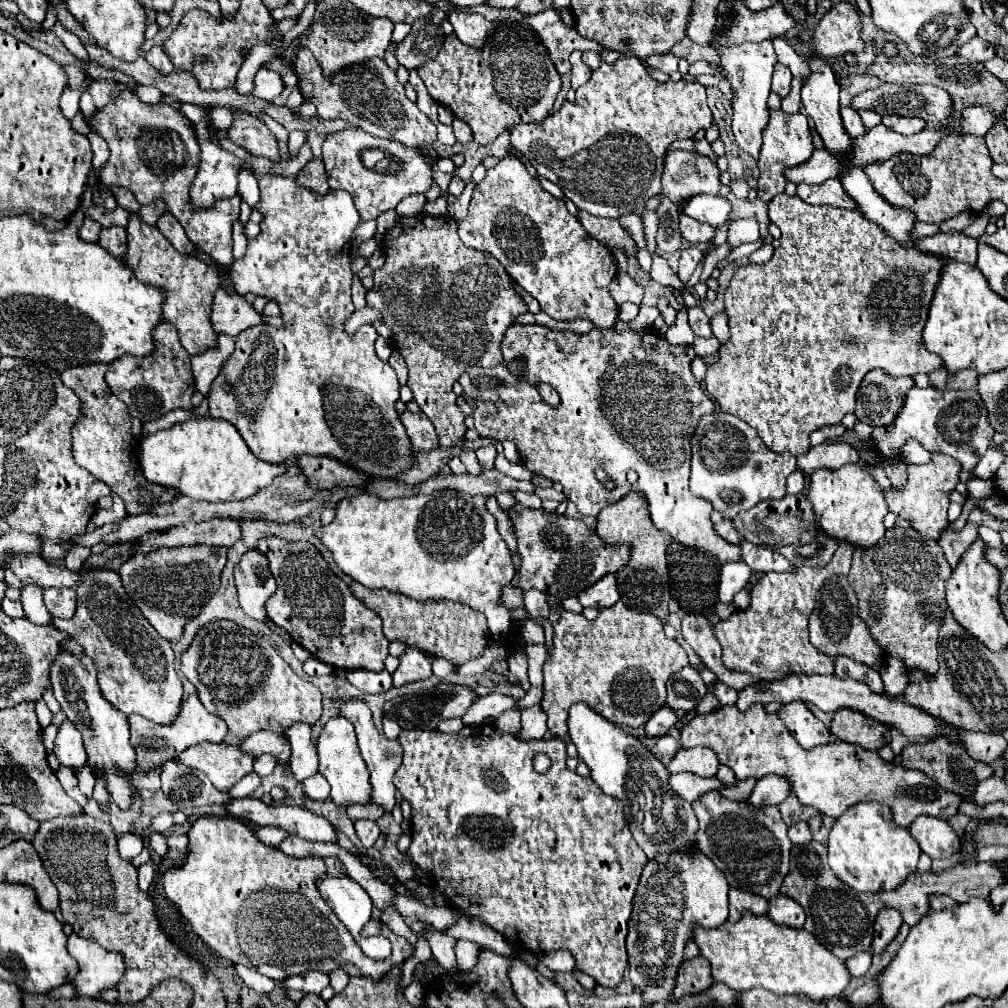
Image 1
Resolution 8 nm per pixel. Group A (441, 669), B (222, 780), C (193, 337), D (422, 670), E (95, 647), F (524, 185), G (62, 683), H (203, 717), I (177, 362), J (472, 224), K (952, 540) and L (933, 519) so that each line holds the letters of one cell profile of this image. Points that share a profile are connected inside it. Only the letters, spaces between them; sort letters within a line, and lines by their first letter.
A
B
C
D
E
F J
G
H
I
K
L

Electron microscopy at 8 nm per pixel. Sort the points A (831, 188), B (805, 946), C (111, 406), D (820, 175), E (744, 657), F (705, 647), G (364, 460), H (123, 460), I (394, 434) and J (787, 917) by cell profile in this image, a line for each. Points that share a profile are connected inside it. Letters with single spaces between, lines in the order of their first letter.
A
B
C H
D
E
F
G I
J

